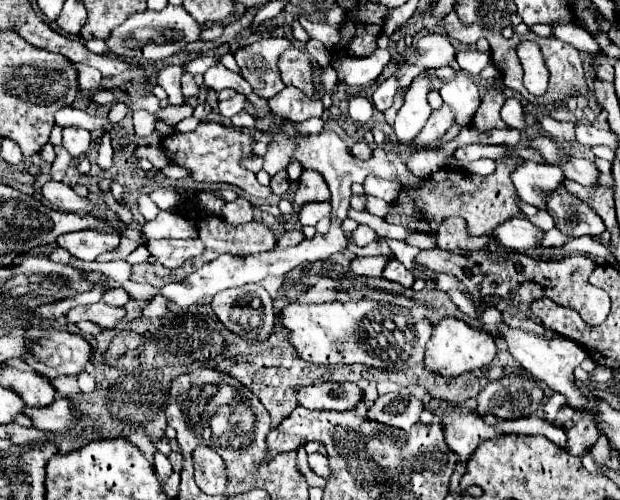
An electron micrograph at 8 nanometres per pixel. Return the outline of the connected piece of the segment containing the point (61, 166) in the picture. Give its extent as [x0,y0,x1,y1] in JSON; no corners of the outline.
[51,145,71,181]

